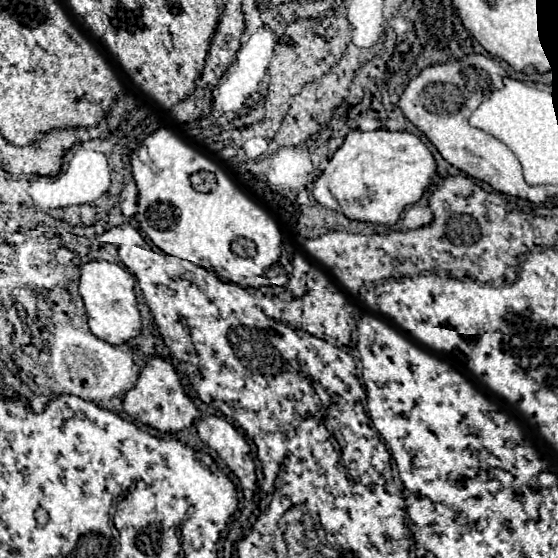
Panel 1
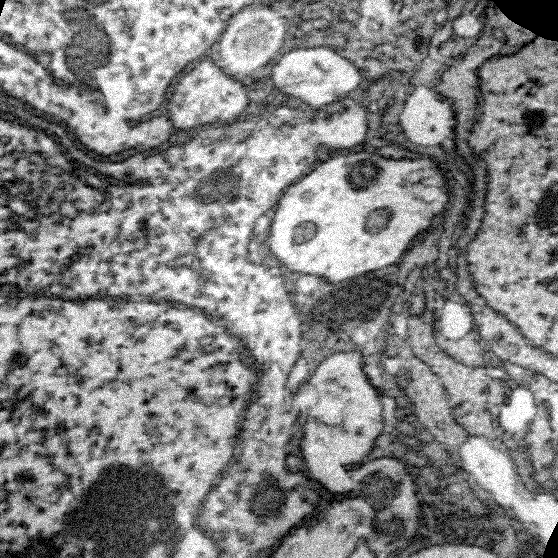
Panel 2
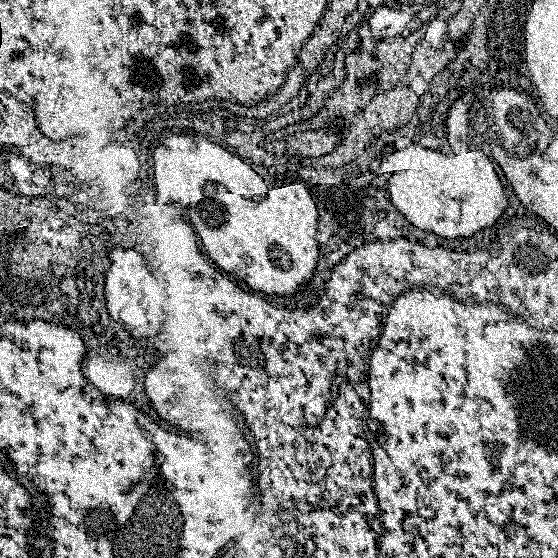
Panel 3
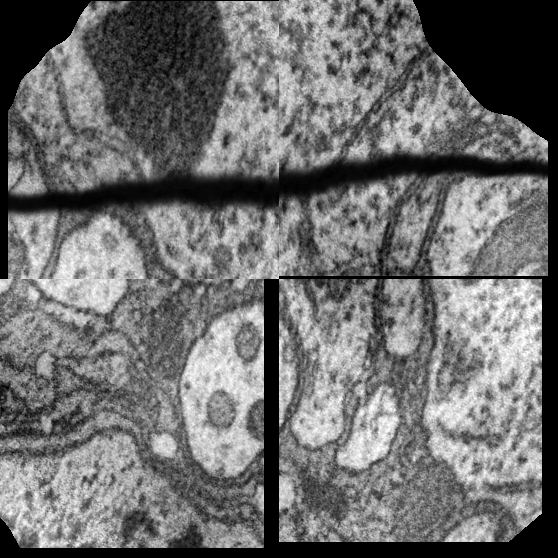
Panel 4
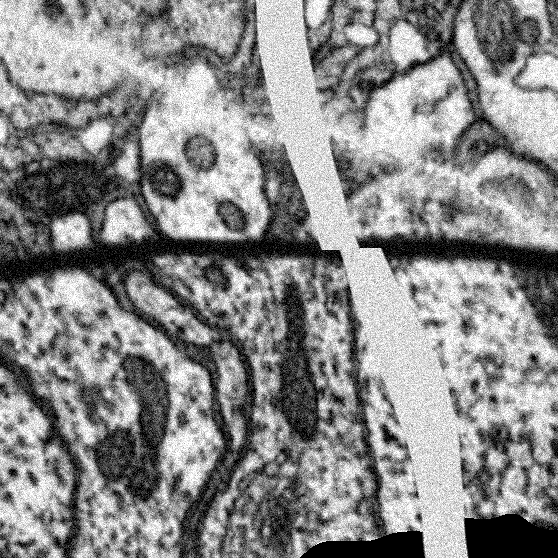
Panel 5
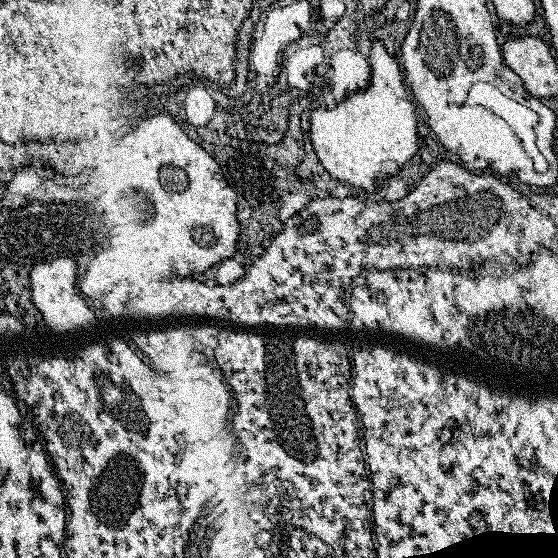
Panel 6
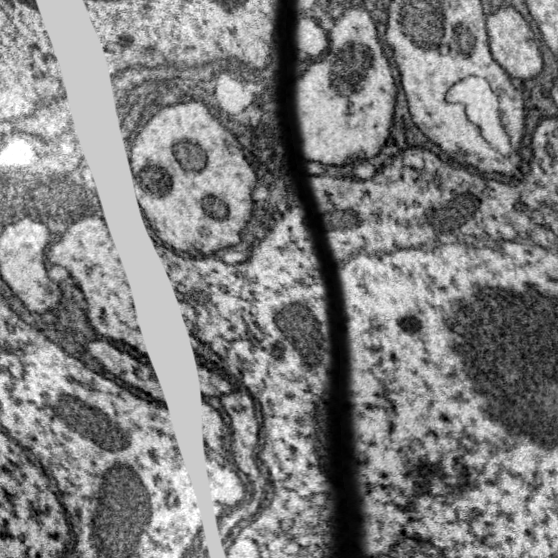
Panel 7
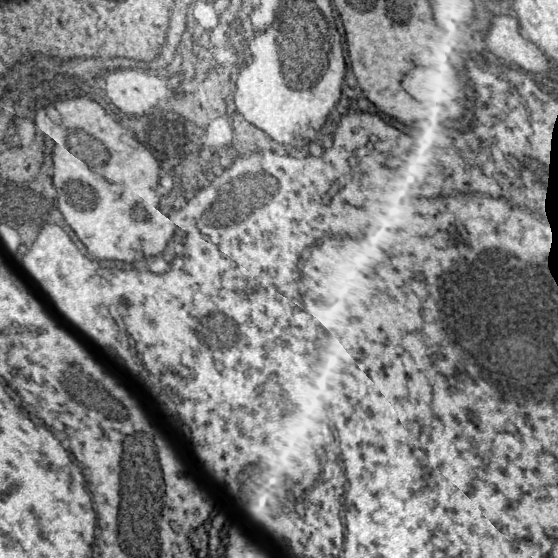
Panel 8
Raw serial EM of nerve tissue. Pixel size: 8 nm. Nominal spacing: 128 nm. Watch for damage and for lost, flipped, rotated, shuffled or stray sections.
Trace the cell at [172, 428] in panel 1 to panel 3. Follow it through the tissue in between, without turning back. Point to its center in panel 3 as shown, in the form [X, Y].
[178, 386]

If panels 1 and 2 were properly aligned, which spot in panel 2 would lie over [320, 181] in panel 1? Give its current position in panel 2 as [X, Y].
[341, 365]

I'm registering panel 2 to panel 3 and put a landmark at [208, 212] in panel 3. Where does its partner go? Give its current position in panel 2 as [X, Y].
[373, 169]

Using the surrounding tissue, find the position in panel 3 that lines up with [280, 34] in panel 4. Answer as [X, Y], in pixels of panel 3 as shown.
[499, 520]

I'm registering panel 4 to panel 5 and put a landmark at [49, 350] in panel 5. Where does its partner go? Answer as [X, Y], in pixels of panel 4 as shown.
[499, 376]

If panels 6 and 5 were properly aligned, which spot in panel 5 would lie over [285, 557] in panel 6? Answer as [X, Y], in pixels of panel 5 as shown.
[286, 546]

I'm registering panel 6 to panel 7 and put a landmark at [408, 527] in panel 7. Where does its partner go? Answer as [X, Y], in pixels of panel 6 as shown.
[446, 495]

